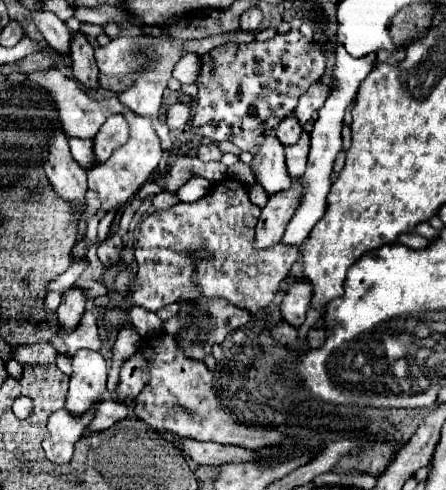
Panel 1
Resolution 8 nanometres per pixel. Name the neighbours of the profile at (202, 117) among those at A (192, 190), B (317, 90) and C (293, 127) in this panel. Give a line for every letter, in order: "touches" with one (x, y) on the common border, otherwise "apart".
A: apart
B: touches (304, 93)
C: touches (281, 120)

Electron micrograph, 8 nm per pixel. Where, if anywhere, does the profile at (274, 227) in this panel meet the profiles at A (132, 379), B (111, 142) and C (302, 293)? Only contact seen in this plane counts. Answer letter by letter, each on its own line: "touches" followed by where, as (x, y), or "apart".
A: apart
B: apart
C: apart

